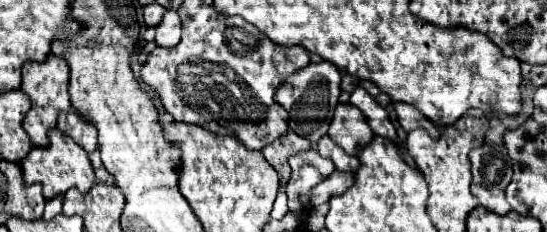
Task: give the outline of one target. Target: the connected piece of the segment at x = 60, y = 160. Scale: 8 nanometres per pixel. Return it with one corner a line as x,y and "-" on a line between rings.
58,128
49,130
48,137
50,140
48,148
32,148
30,154
22,160
24,182
42,184
46,200
64,196
70,188
78,188
82,194
86,194
94,186
94,170
88,160
88,154
76,142
70,142
70,138
66,138

